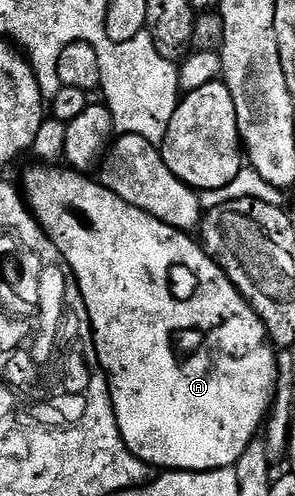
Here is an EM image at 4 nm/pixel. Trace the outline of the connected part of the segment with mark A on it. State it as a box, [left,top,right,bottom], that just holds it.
[22,165,279,471]

